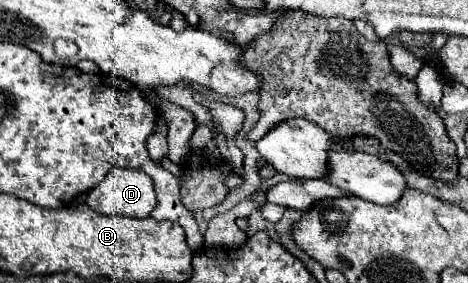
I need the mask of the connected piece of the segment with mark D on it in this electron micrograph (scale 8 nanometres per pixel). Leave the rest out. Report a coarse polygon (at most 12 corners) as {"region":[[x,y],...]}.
{"region":[[112,168],[88,192],[104,214],[148,218],[156,190],[148,174]]}

